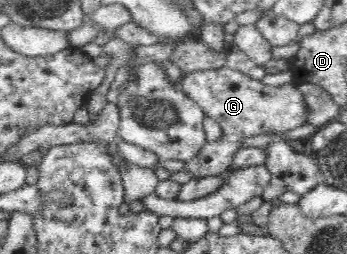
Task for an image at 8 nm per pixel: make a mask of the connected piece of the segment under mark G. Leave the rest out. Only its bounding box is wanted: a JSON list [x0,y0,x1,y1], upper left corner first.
[179,65,306,178]

